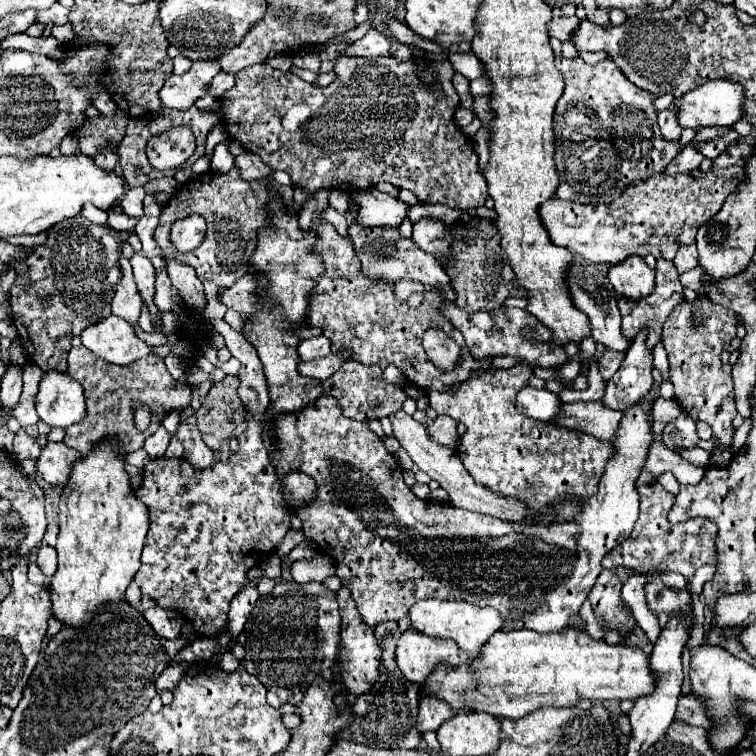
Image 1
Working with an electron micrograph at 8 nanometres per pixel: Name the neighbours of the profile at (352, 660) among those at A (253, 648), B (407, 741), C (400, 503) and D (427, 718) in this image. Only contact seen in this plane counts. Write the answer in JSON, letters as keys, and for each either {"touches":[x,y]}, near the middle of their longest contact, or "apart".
{"A":{"touches":[339,635]},"B":{"touches":[381,665]},"C":{"touches":[360,612]},"D":"apart"}

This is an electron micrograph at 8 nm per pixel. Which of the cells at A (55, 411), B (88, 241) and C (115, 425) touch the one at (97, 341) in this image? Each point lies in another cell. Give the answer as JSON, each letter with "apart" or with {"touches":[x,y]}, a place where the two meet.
{"A":"apart","B":{"touches":[94,323]},"C":{"touches":[109,361]}}

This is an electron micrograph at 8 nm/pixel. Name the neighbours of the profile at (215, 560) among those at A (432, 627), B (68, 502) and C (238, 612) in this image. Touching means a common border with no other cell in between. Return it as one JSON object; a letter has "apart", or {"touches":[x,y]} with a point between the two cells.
{"A":"apart","B":{"touches":[147,531]},"C":{"touches":[230,604]}}

